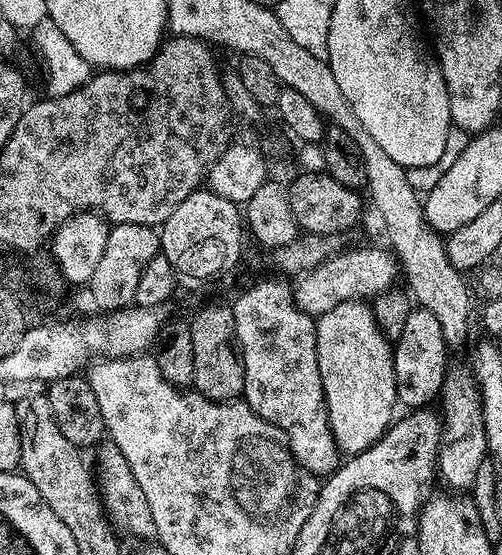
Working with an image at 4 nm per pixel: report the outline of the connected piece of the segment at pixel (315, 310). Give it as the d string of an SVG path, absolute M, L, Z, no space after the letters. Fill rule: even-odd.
M387 247L384 248L352 248L349 252L343 250L323 260L318 267L309 268L307 272L299 277L300 280L294 284L294 299L296 304L310 317L321 316L326 314L326 310L334 310L347 300L364 300L365 298L375 298L380 296L393 287L392 284L398 280L398 261Z

